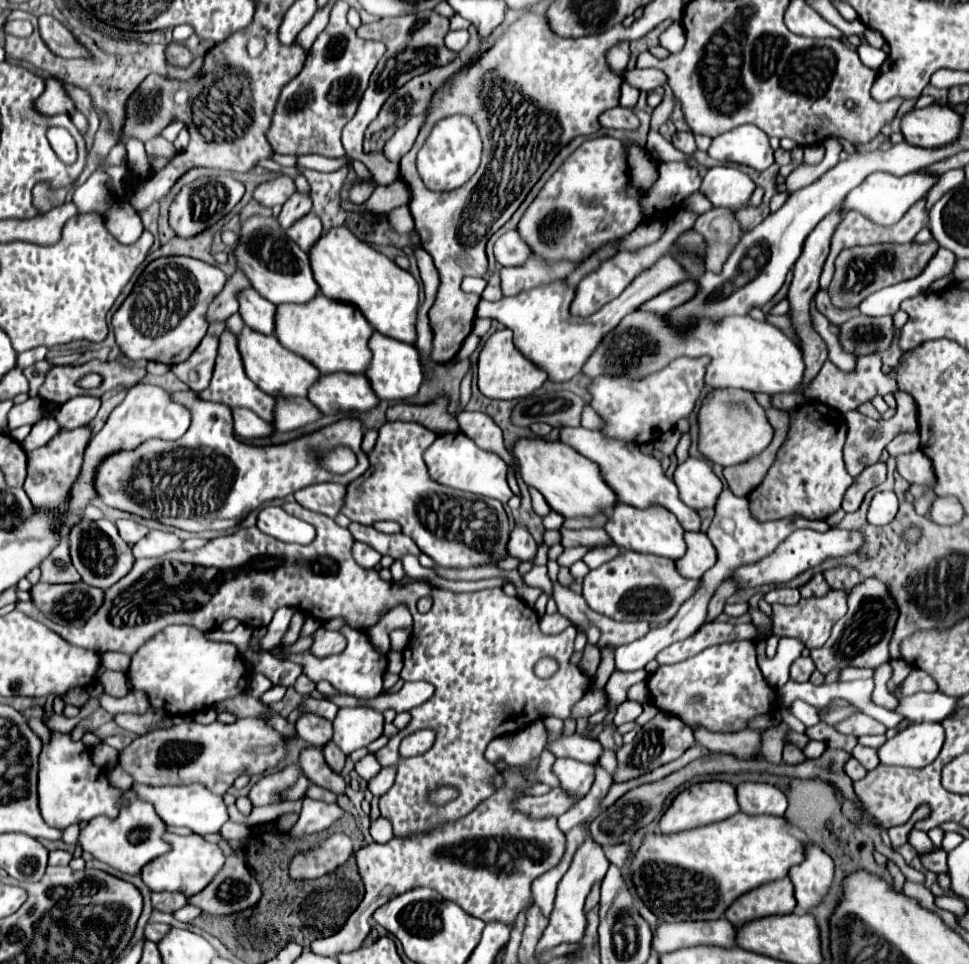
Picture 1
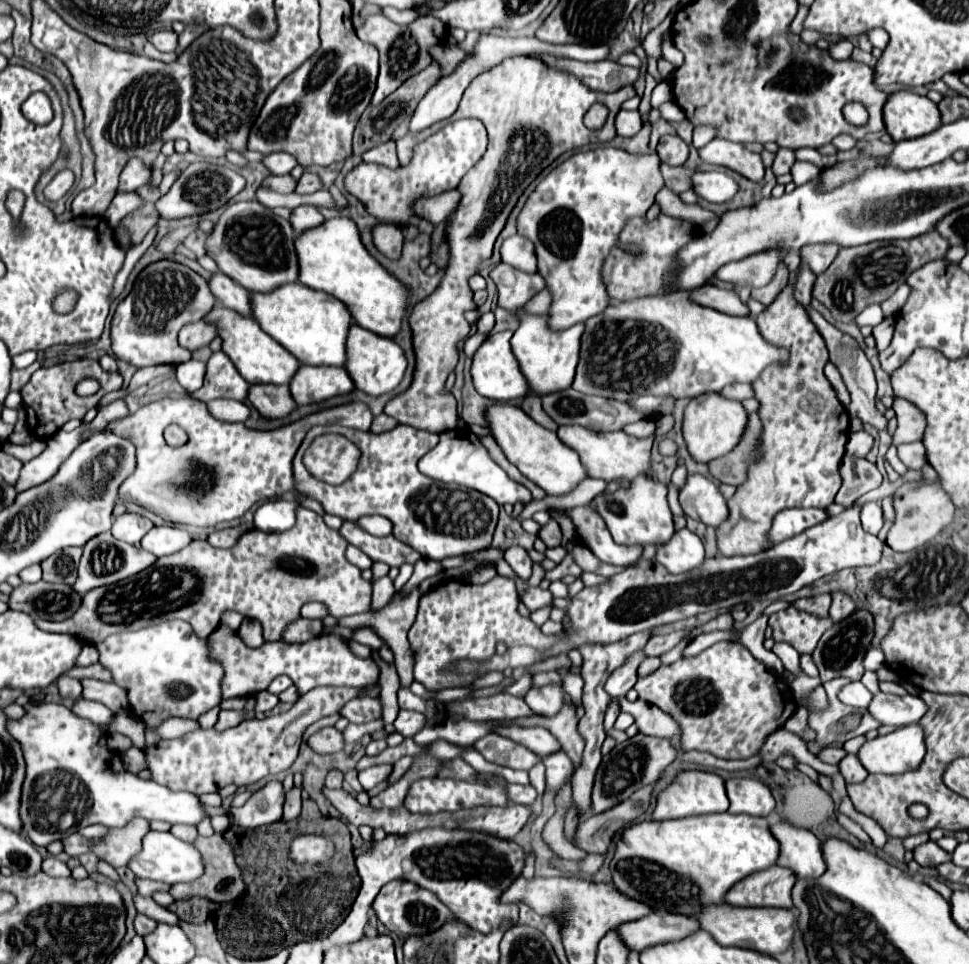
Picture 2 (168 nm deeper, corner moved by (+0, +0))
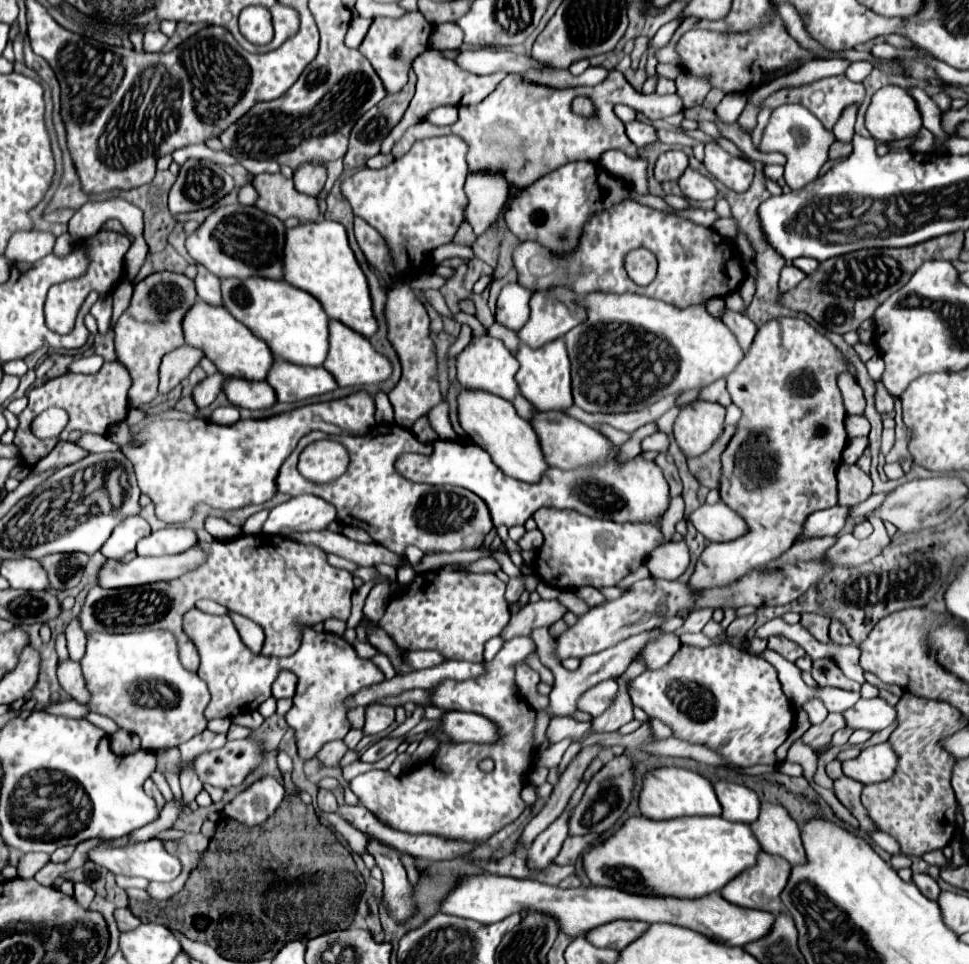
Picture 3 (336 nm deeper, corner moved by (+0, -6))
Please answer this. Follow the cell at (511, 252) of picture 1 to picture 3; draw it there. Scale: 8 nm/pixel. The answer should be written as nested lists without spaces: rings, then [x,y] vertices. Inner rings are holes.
[[[639,202],[617,204],[617,208],[611,208],[609,212],[605,212],[605,216],[593,216],[593,222],[589,222],[589,228],[585,228],[585,236],[581,238],[581,248],[577,248],[577,252],[569,256],[569,260],[553,256],[537,242],[523,242],[513,250],[513,264],[519,284],[533,292],[537,288],[551,288],[553,284],[569,284],[569,288],[581,292],[583,296],[599,290],[613,294],[631,292],[671,302],[681,308],[707,302],[713,296],[727,296],[729,292],[735,292],[743,280],[743,258],[739,256],[733,240],[725,240],[713,228],[693,224],[691,220],[683,220],[675,214],[653,210]],[[641,246],[649,248],[657,256],[659,272],[649,286],[637,286],[629,278],[627,288],[623,256],[629,250]],[[537,256],[539,274],[535,274]]]

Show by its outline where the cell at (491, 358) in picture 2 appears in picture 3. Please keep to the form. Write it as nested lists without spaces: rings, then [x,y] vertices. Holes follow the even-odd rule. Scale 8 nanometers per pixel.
[[[491,336],[473,338],[471,344],[457,356],[457,378],[463,388],[485,390],[505,400],[515,400],[515,396],[519,394],[519,386],[515,382],[517,368],[519,368],[519,362],[515,360],[515,356],[505,348],[501,340],[491,338]]]

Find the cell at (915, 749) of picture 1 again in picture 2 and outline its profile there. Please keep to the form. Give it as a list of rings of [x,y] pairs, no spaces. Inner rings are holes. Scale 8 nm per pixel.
[[[905,726],[891,734],[867,740],[857,752],[859,762],[869,774],[901,774],[915,770],[925,756],[923,728]]]

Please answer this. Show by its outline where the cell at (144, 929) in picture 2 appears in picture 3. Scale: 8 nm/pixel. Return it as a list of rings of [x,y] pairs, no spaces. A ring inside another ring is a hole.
[[[129,908],[115,910],[115,918],[117,918],[117,924],[119,924],[119,930],[121,932],[131,932],[131,930],[135,930],[141,924],[141,920],[137,916],[133,916],[129,912]]]

